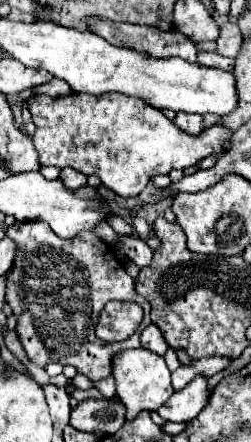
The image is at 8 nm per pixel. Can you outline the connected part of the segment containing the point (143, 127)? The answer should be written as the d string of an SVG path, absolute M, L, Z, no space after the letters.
M71 93L57 99L49 95L33 95L27 103L37 127L31 139L39 153L39 163L43 167L73 167L85 175L97 175L101 183L119 197L141 193L153 175L167 175L169 169L185 169L197 165L197 161L209 155L223 155L229 151L229 127L215 123L203 129L201 135L189 135L159 109L121 93Z

